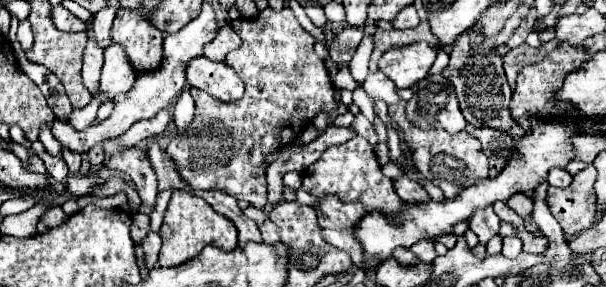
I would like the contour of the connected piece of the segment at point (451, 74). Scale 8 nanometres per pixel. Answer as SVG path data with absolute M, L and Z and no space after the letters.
M478 28L464 32L450 50L450 62L442 70L444 78L450 78L450 84L456 90L460 110L468 124L472 126L488 126L502 132L508 132L512 138L524 136L524 130L512 120L508 104L512 90L506 82L506 74L502 68L502 56L494 48L486 48L484 36Z

